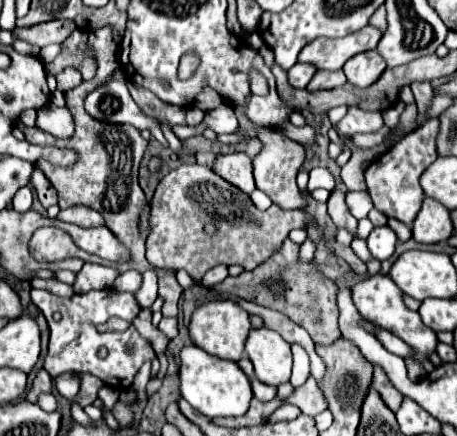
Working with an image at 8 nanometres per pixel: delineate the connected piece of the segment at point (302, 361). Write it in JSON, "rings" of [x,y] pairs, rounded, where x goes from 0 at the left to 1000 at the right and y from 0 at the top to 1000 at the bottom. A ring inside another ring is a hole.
{"rings":[[[639,791],[639,814],[643,814],[643,842],[639,842],[635,878],[639,888],[656,888],[678,860],[678,828],[670,805],[656,791]]]}

